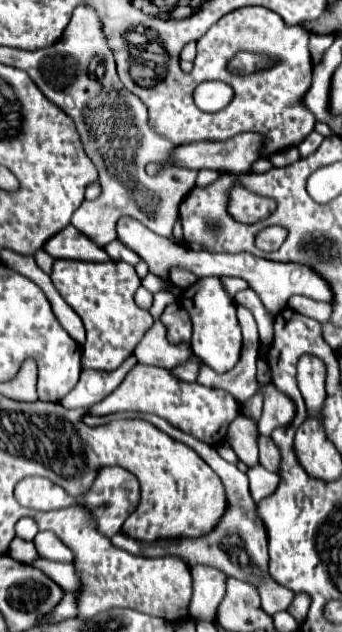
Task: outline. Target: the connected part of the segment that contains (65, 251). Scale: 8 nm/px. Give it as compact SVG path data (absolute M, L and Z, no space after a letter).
M72 224L54 234L42 246L56 260L82 260L82 262L108 262L104 248L96 246L88 236L78 232Z

